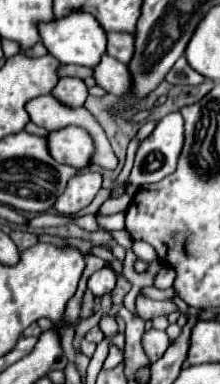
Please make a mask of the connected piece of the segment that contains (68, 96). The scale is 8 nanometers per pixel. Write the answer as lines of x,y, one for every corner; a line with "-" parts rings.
62,78
58,80
58,84
54,86
54,90
50,92
52,96
56,96
58,102
64,102
66,106
82,106
86,96
88,96
88,88
80,78

